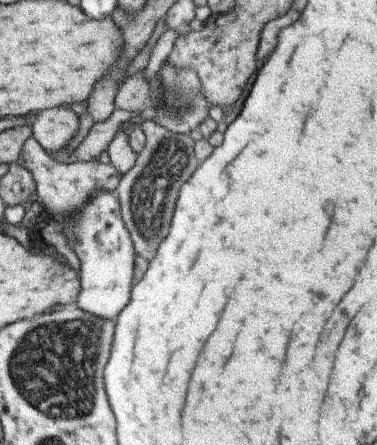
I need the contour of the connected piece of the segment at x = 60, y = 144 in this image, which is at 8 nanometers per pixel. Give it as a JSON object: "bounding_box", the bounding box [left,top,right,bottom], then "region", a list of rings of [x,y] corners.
{"bounding_box":[32,106,79,153],"region":[[[68,106],[39,110],[32,136],[47,153],[57,153],[71,143],[79,129],[79,117]]]}

